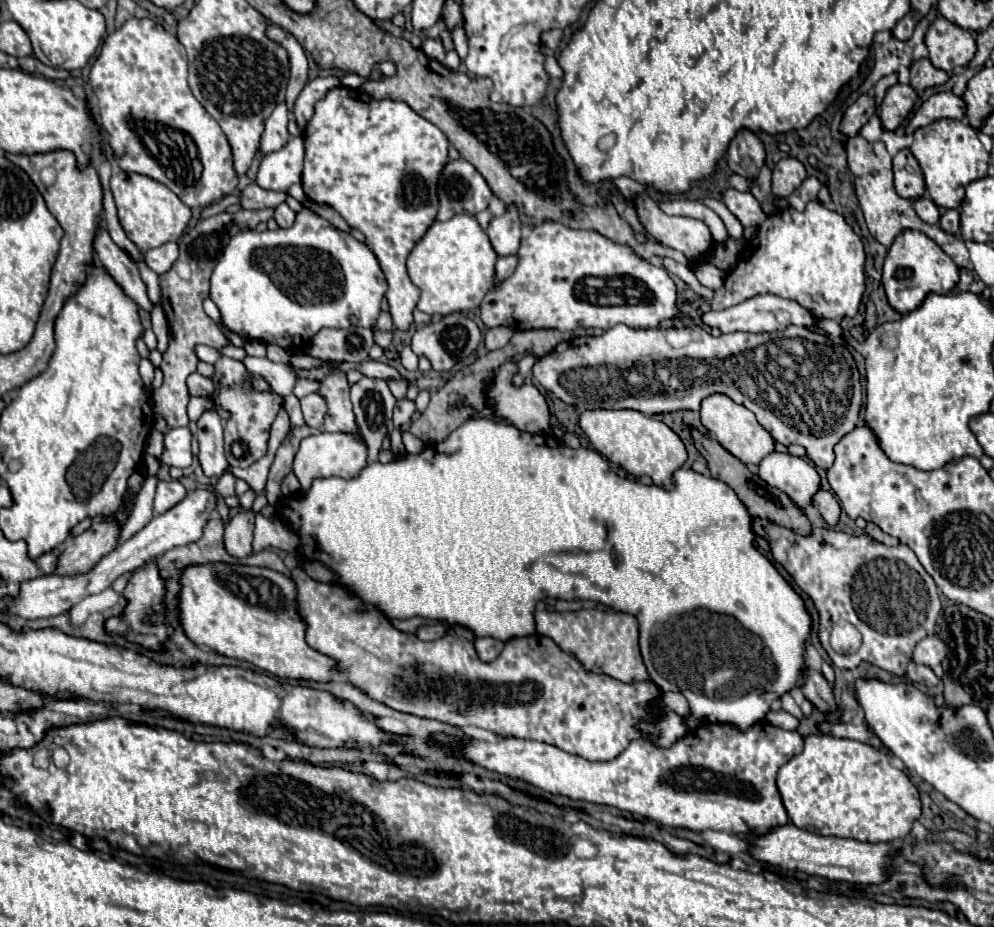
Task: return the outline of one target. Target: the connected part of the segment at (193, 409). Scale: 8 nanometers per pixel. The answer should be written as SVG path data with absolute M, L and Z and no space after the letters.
M190 397L190 403L188 403L188 417L190 417L190 421L198 421L200 415L204 413L204 409L216 409L216 413L222 419L228 417L228 411L220 409L220 405L216 405L216 401L206 399L206 397Z

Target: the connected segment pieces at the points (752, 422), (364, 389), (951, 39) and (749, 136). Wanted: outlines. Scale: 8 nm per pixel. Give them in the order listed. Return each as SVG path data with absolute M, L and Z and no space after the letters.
M716 393L716 395L706 397L706 399L702 401L700 419L702 419L702 425L704 425L710 433L714 433L716 441L718 441L724 449L730 451L736 459L740 459L740 461L746 463L746 465L760 465L760 461L762 461L768 453L774 453L774 451L776 451L776 449L774 449L776 441L774 441L772 435L756 421L756 415L754 415L750 409L746 409L746 407L742 407L742 405L738 405L738 403L734 403L734 401L732 401L730 397L726 397L726 395Z
M362 377L352 385L350 399L354 405L356 423L368 443L368 457L370 461L378 461L380 445L388 433L396 399L384 381L370 377Z
M938 17L930 25L924 41L930 51L932 65L946 73L950 73L954 67L966 67L976 55L974 35L956 27L944 17Z
M742 129L730 141L730 147L728 147L728 153L726 153L726 161L728 161L728 167L736 175L742 175L742 177L746 177L750 181L750 179L754 179L758 175L758 171L766 163L764 145L752 131Z

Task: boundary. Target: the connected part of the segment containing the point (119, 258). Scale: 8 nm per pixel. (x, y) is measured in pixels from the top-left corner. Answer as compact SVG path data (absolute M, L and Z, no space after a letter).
M100 227L96 241L94 241L94 251L98 263L106 269L106 273L122 287L122 291L140 307L146 311L152 311L154 305L148 299L148 291L144 281L140 279L140 273L136 269L134 259L128 257L126 251L122 251L108 235L104 227Z

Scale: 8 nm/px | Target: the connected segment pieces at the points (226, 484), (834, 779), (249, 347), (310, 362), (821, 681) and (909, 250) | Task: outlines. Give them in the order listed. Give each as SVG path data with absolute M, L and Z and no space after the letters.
M224 473L224 475L218 479L218 483L216 483L216 493L222 495L222 497L234 495L234 483L236 483L236 479L232 477L232 473Z
M808 735L802 753L780 767L778 789L788 817L798 829L852 837L862 843L902 839L922 815L918 789L904 771L890 765L888 755L866 743L834 735Z
M256 339L247 341L244 347L248 355L255 357L265 357L266 348L267 348L266 343L262 343L262 341L258 341Z
M292 355L290 357L290 363L292 363L294 367L302 367L302 369L310 369L310 367L324 365L324 361L314 359L314 357L308 357L308 355Z
M806 669L804 683L802 683L802 693L818 711L822 711L822 713L838 711L834 691L832 691L830 683L818 671Z
M904 231L900 233L884 259L882 285L888 297L888 303L900 311L910 313L918 309L928 293L950 293L958 283L958 267L956 263L924 233L920 231Z

